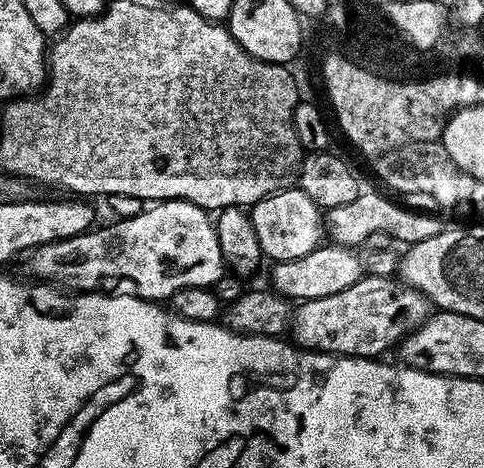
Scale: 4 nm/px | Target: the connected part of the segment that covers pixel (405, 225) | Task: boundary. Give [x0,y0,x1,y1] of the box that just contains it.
[324,192,444,247]

